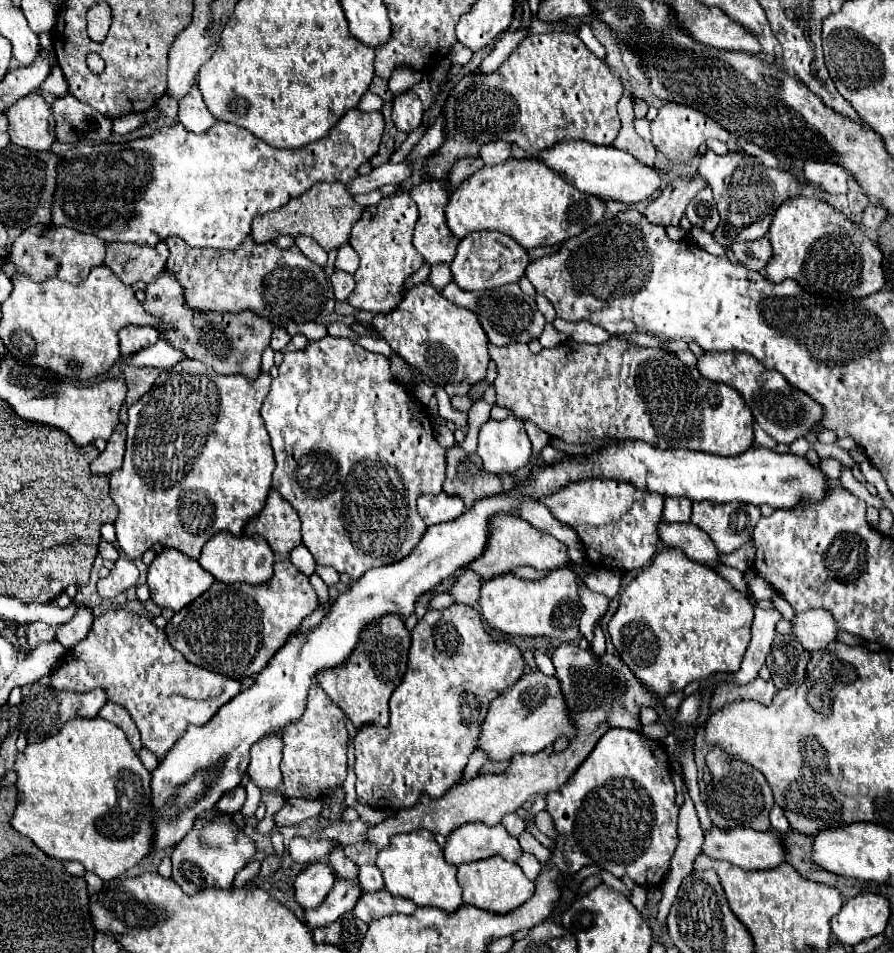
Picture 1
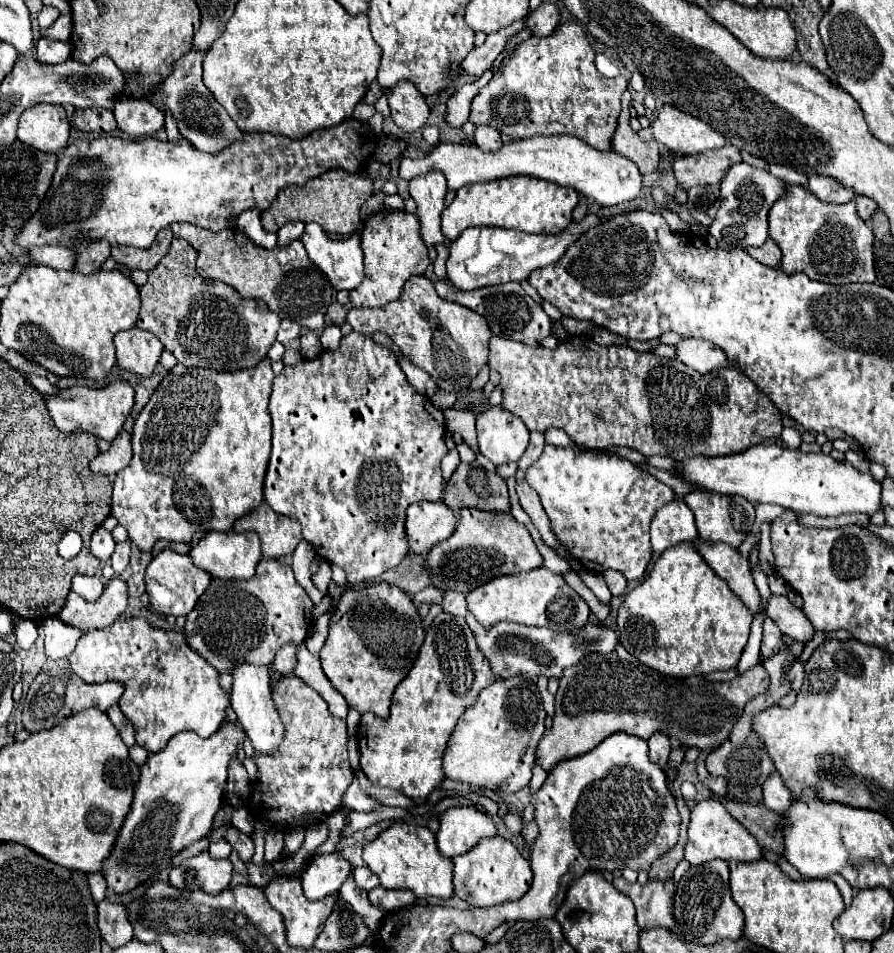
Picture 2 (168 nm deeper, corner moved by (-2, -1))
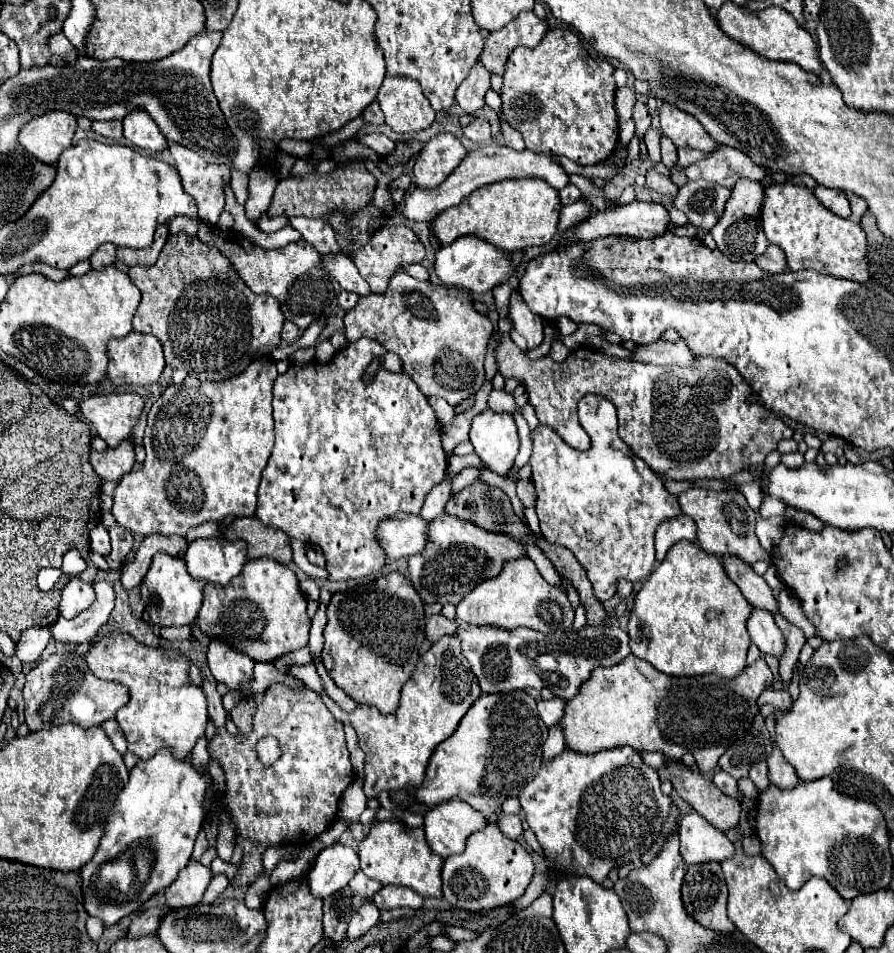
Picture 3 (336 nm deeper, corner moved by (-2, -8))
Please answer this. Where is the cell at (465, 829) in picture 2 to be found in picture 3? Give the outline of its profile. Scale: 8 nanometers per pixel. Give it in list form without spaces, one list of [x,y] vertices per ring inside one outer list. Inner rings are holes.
[[[451,798],[431,808],[423,820],[425,840],[429,848],[441,858],[459,854],[465,848],[467,836],[485,828],[487,824],[485,818],[477,814],[477,810],[459,798]]]

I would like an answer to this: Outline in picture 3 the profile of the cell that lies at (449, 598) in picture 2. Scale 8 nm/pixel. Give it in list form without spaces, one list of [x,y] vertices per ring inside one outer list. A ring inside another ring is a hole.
[[[441,614],[431,616],[431,618],[427,620],[427,628],[425,628],[427,640],[429,640],[431,644],[435,644],[435,642],[437,642],[441,636],[445,636],[445,634],[455,634],[455,630],[457,630],[457,622],[455,622],[455,620],[447,620],[447,618],[441,616]]]

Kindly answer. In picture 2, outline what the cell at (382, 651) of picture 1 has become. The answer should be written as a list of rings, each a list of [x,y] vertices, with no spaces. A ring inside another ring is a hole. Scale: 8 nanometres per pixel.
[[[377,583],[363,589],[347,589],[335,605],[329,637],[319,653],[321,669],[351,709],[387,719],[391,695],[413,667],[423,637],[417,607],[397,585]]]

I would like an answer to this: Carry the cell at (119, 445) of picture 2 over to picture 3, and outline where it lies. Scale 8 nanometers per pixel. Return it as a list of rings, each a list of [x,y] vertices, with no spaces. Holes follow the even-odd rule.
[[[125,440],[117,448],[107,448],[103,452],[91,452],[91,466],[101,480],[121,480],[131,472],[135,464],[133,442]]]

